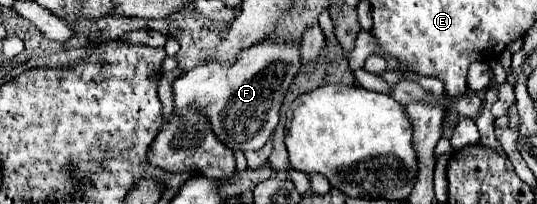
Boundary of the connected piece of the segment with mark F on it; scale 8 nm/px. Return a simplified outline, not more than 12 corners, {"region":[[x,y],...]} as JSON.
{"region":[[272,38],[174,82],[228,148],[260,150],[302,60]]}

